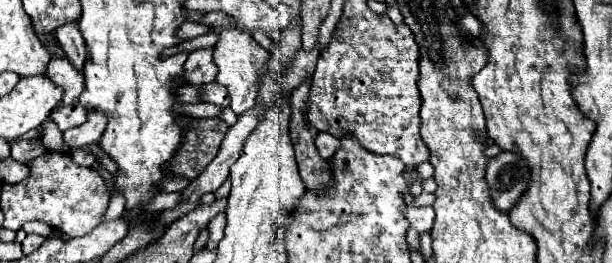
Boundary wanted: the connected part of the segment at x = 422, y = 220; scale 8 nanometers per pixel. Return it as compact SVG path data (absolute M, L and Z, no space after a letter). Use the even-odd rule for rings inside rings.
M410 193L404 195L406 199L406 207L404 207L404 217L410 221L410 225L418 231L418 233L426 233L432 229L432 223L434 223L434 211L432 207L414 207L411 202Z

